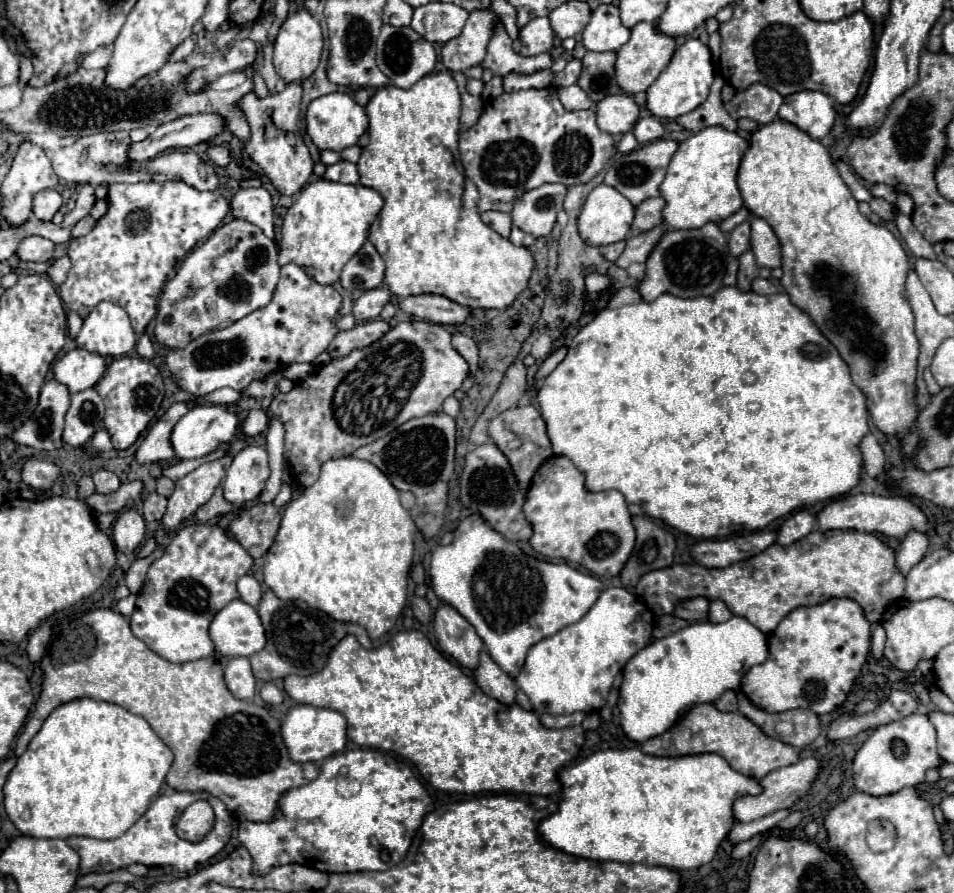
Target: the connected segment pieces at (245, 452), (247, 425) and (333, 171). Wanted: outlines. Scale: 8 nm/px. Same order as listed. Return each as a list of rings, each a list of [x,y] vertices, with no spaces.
[[[245,446],[243,450],[237,452],[227,470],[223,486],[225,498],[237,506],[253,502],[265,488],[267,478],[269,478],[269,462],[265,448]]]
[[[249,410],[249,416],[243,420],[243,432],[245,436],[257,436],[261,434],[269,424],[269,418],[263,410]]]
[[[343,160],[333,166],[327,166],[327,172],[323,178],[333,180],[333,182],[343,182],[343,184],[357,184],[359,182],[357,166],[351,162],[343,162]]]

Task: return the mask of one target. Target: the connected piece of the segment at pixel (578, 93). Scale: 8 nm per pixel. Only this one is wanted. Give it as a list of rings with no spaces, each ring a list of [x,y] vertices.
[[[567,86],[567,88],[557,88],[559,92],[559,100],[563,104],[565,110],[569,112],[577,112],[577,110],[587,110],[587,108],[593,108],[593,102],[591,98],[577,86]]]

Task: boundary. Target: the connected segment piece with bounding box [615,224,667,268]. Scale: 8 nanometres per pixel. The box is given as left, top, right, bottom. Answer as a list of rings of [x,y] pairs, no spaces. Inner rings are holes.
[[[659,224],[657,228],[653,228],[653,230],[649,230],[649,232],[641,232],[641,234],[629,238],[623,254],[619,256],[619,260],[617,260],[615,264],[621,266],[621,268],[627,268],[627,266],[633,264],[633,262],[647,262],[649,254],[651,254],[653,248],[657,246],[657,242],[659,242],[661,236],[665,234],[665,230],[667,230],[667,226],[665,226],[665,224]]]

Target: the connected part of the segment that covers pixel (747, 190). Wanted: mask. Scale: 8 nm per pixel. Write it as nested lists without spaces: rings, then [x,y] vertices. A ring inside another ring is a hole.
[[[773,120],[773,124],[761,124],[755,132],[751,132],[749,138],[749,148],[745,150],[739,170],[737,170],[737,186],[739,192],[743,196],[743,206],[753,214],[753,216],[761,216],[763,220],[769,222],[769,226],[775,230],[781,246],[783,246],[783,278],[779,280],[783,290],[787,292],[791,304],[795,304],[797,308],[801,308],[811,320],[813,324],[819,328],[819,332],[839,350],[839,356],[843,358],[843,362],[849,366],[851,370],[851,378],[853,384],[863,392],[863,396],[867,398],[867,408],[871,414],[873,424],[889,438],[901,438],[907,430],[913,428],[913,420],[915,420],[915,404],[913,404],[913,394],[915,394],[915,376],[917,376],[917,354],[919,354],[919,342],[913,334],[913,312],[911,306],[905,298],[905,278],[909,272],[909,262],[907,262],[907,254],[903,250],[903,246],[899,244],[899,240],[885,228],[885,226],[875,226],[871,224],[859,210],[857,210],[857,202],[853,198],[853,194],[849,192],[849,188],[845,186],[845,182],[841,180],[827,148],[813,140],[809,134],[801,132],[795,124],[789,124],[785,120]]]

